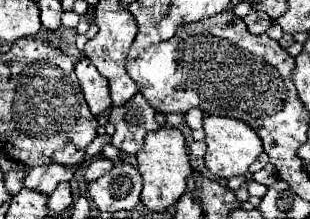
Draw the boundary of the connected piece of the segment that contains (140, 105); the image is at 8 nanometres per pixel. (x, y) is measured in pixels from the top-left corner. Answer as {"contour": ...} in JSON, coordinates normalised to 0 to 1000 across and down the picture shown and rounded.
{"contour":[[[439,425],[426,461],[368,489],[355,562],[374,580],[361,662],[413,708],[439,708],[458,680],[471,607],[516,589],[516,571],[503,562],[503,498],[490,498],[452,425]]]}

